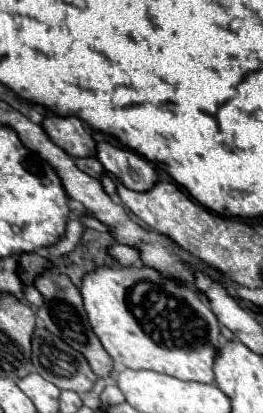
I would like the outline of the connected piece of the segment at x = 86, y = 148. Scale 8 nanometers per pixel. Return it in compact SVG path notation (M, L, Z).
M46 115L42 123L48 137L70 157L96 157L96 141L78 117Z

